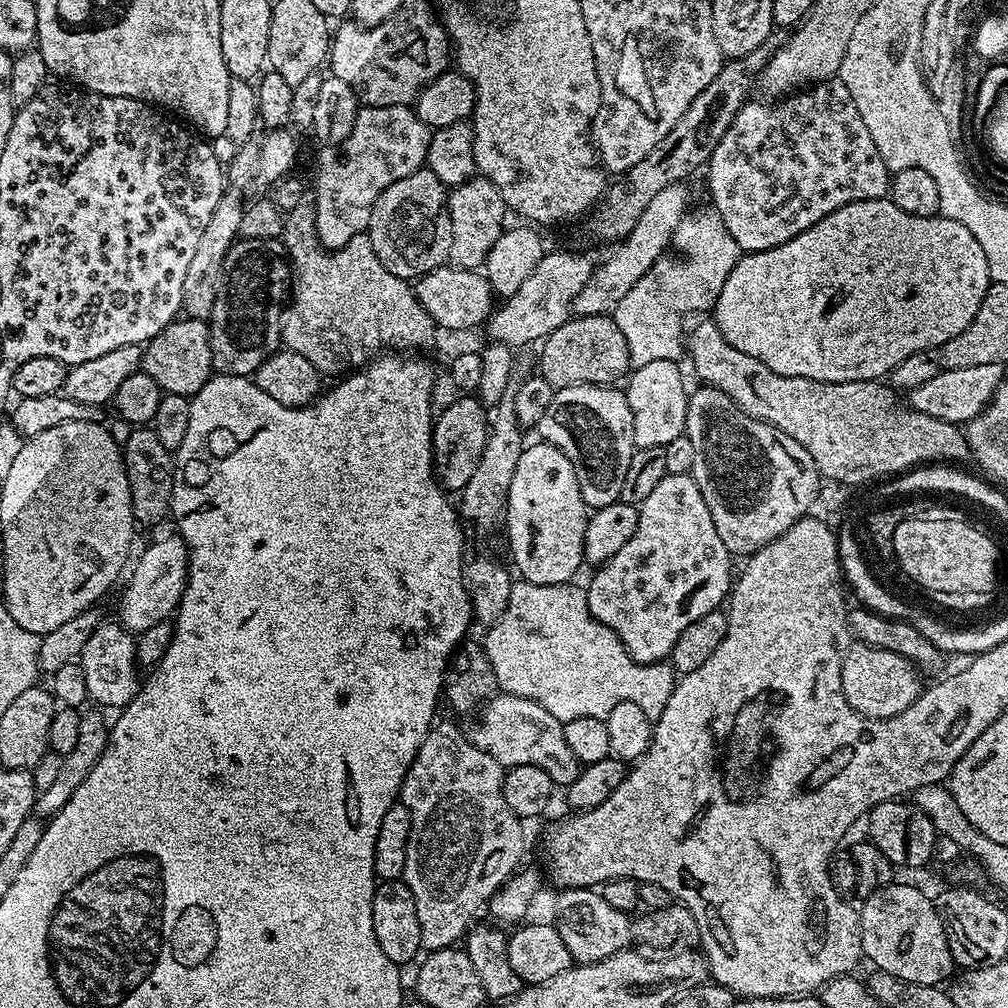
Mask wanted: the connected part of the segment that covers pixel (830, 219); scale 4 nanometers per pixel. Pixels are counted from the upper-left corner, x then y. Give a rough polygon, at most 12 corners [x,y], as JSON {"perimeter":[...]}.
{"perimeter":[[890,198],[741,255],[722,338],[774,374],[887,377],[993,283]]}

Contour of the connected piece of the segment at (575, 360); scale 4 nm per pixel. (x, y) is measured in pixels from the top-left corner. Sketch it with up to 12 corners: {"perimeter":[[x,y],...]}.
{"perimeter":[[573,315],[539,348],[554,389],[632,368],[611,315]]}

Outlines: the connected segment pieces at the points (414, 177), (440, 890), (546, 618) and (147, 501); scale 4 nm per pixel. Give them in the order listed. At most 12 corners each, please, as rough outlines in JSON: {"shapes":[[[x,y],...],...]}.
{"shapes":[[[426,166],[382,190],[366,234],[409,282],[449,263],[449,193]],[[437,723],[402,782],[428,952],[521,867],[505,769]],[[517,579],[482,636],[497,689],[562,722],[618,702],[662,718],[639,664],[579,583]],[[133,427],[122,446],[132,519],[172,511],[173,449],[155,428]]]}

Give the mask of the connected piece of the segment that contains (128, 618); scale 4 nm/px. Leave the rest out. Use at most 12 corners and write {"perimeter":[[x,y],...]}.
{"perimeter":[[156,540],[131,565],[119,623],[139,634],[179,609],[188,543]]}

